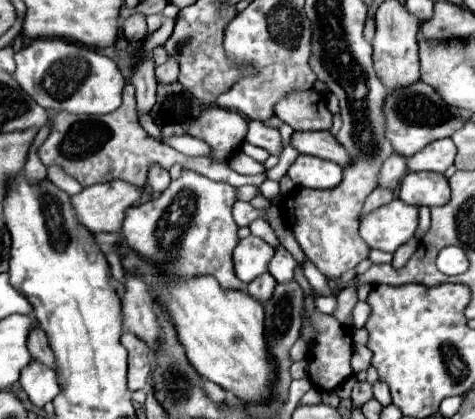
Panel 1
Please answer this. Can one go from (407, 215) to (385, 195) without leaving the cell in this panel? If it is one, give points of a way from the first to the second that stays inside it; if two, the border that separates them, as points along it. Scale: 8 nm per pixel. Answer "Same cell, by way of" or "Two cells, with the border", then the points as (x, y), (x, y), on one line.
Two cells, with the border (361, 217), (367, 216), (374, 210), (377, 210), (378, 208), (381, 208), (382, 206), (389, 204), (394, 198)

